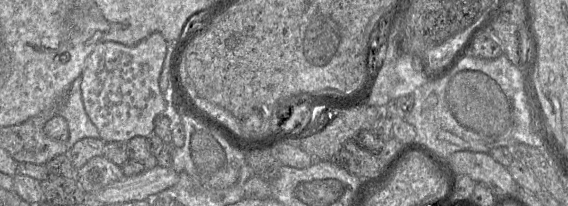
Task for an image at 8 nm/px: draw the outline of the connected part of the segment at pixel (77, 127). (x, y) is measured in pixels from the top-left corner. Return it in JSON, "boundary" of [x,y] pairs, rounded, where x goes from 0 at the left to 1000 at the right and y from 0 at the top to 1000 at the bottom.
{"boundary":[[[141,364],[129,393],[114,481],[102,510],[102,558],[120,602],[121,670],[116,689],[120,723],[143,675],[176,665],[173,626],[148,529],[143,398]]]}

